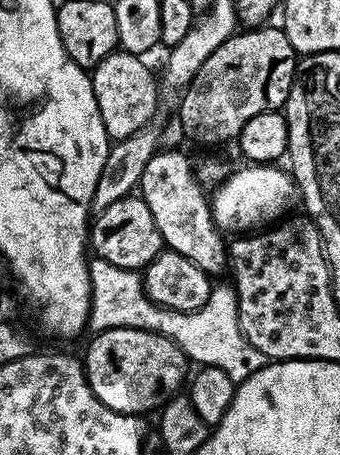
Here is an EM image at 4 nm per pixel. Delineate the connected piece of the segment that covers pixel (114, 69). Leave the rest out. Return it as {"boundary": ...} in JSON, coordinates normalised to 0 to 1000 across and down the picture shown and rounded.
{"boundary":[[[344,110],[309,125],[268,156],[274,209],[326,310],[359,310],[444,275],[441,264],[471,235],[471,193],[462,169],[418,136],[409,121]]]}

